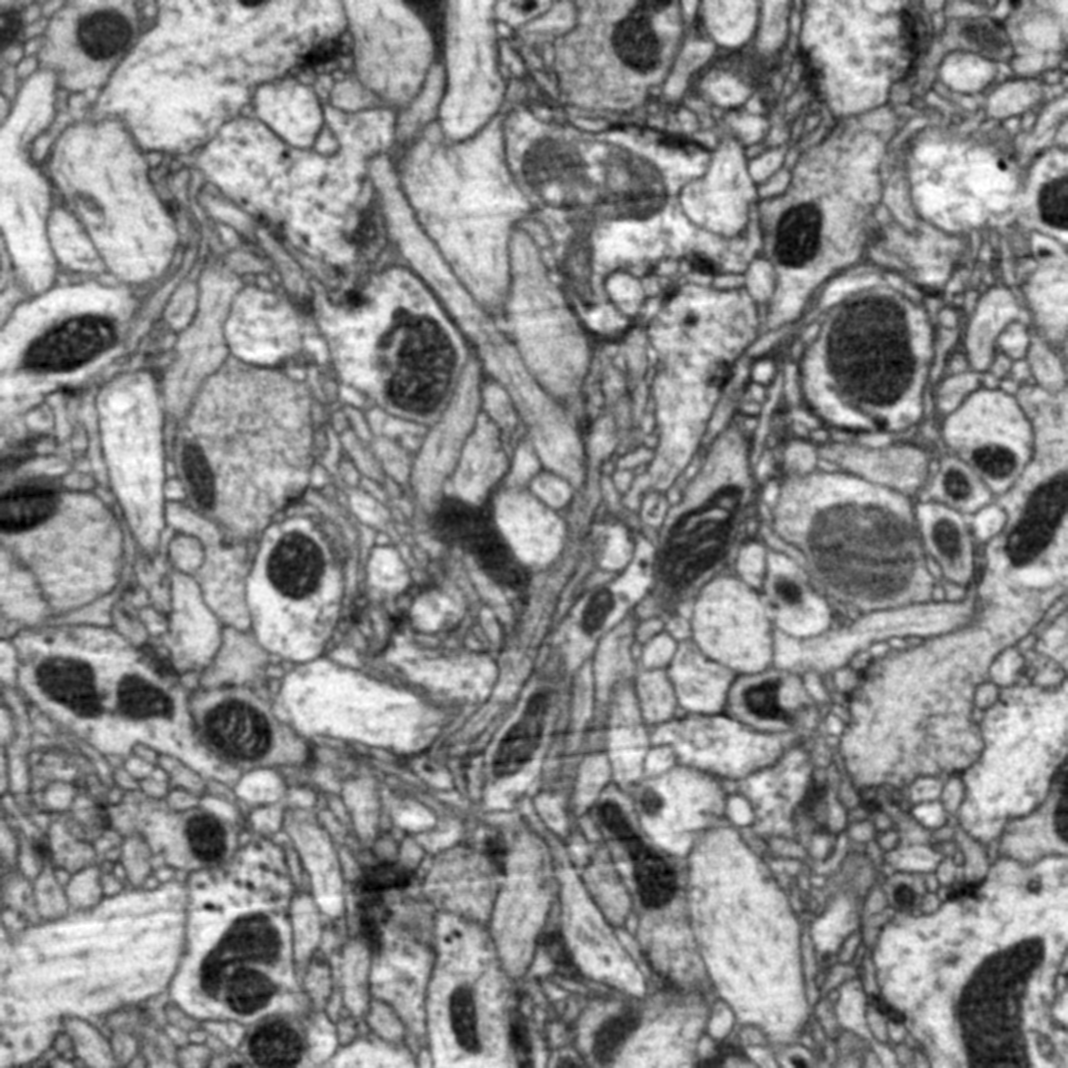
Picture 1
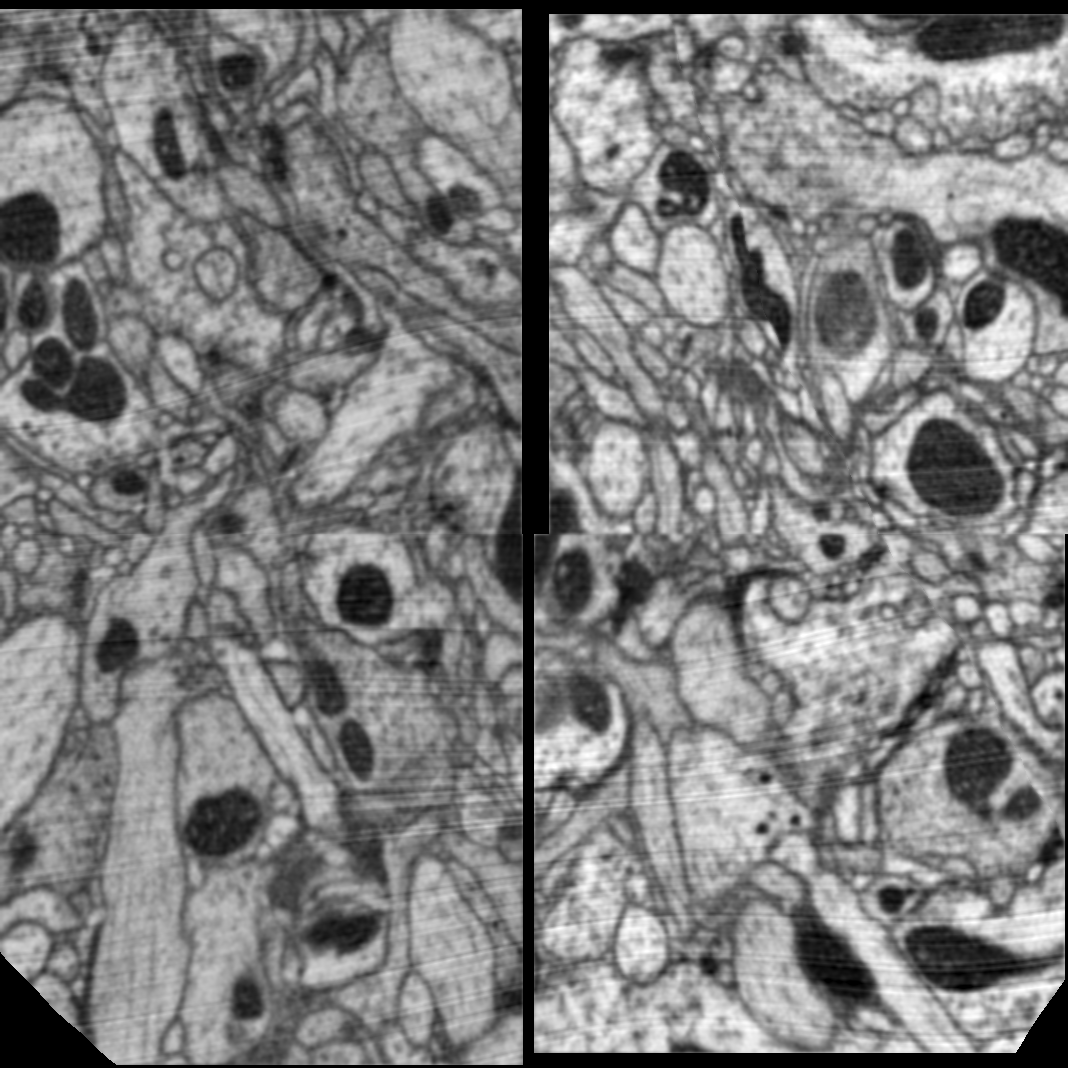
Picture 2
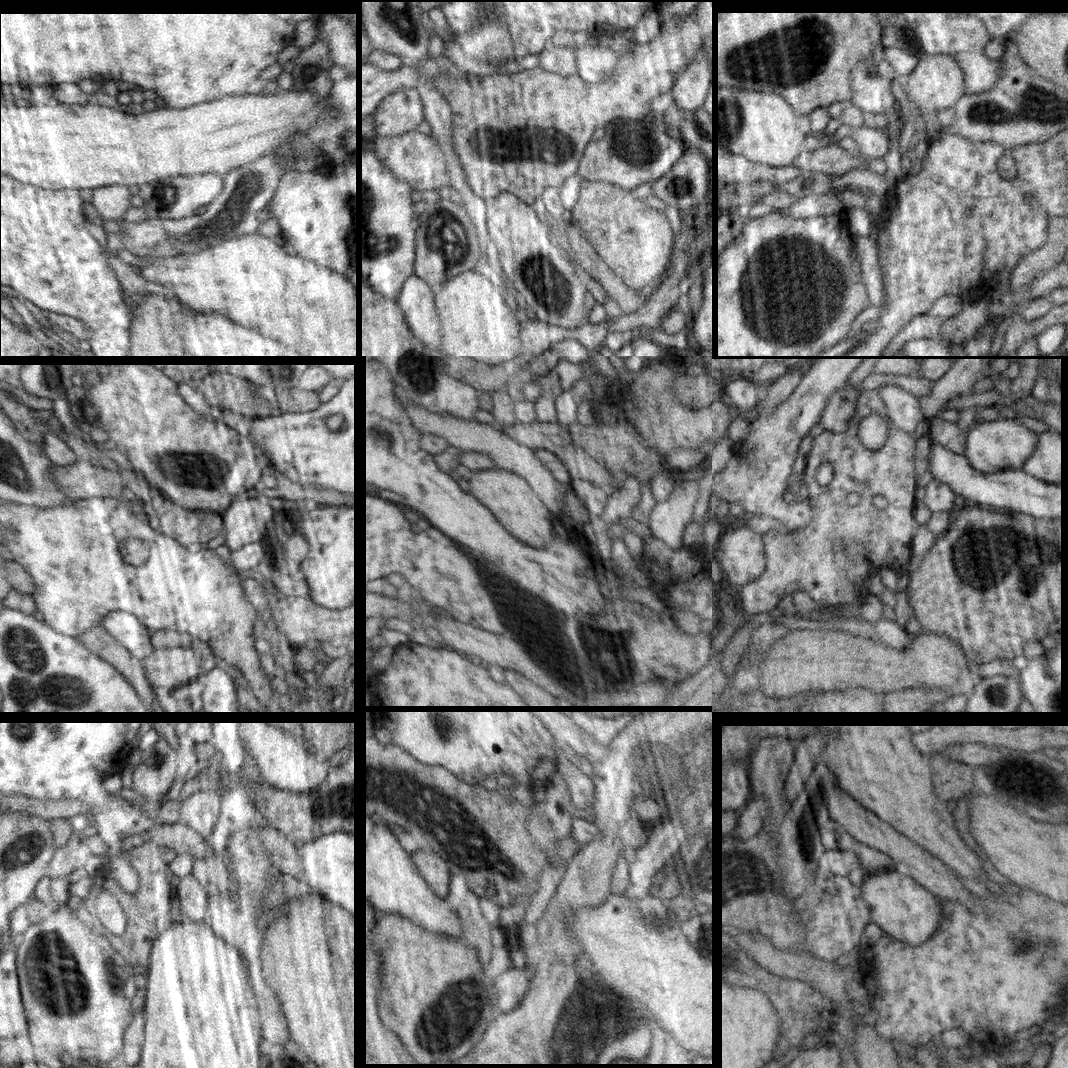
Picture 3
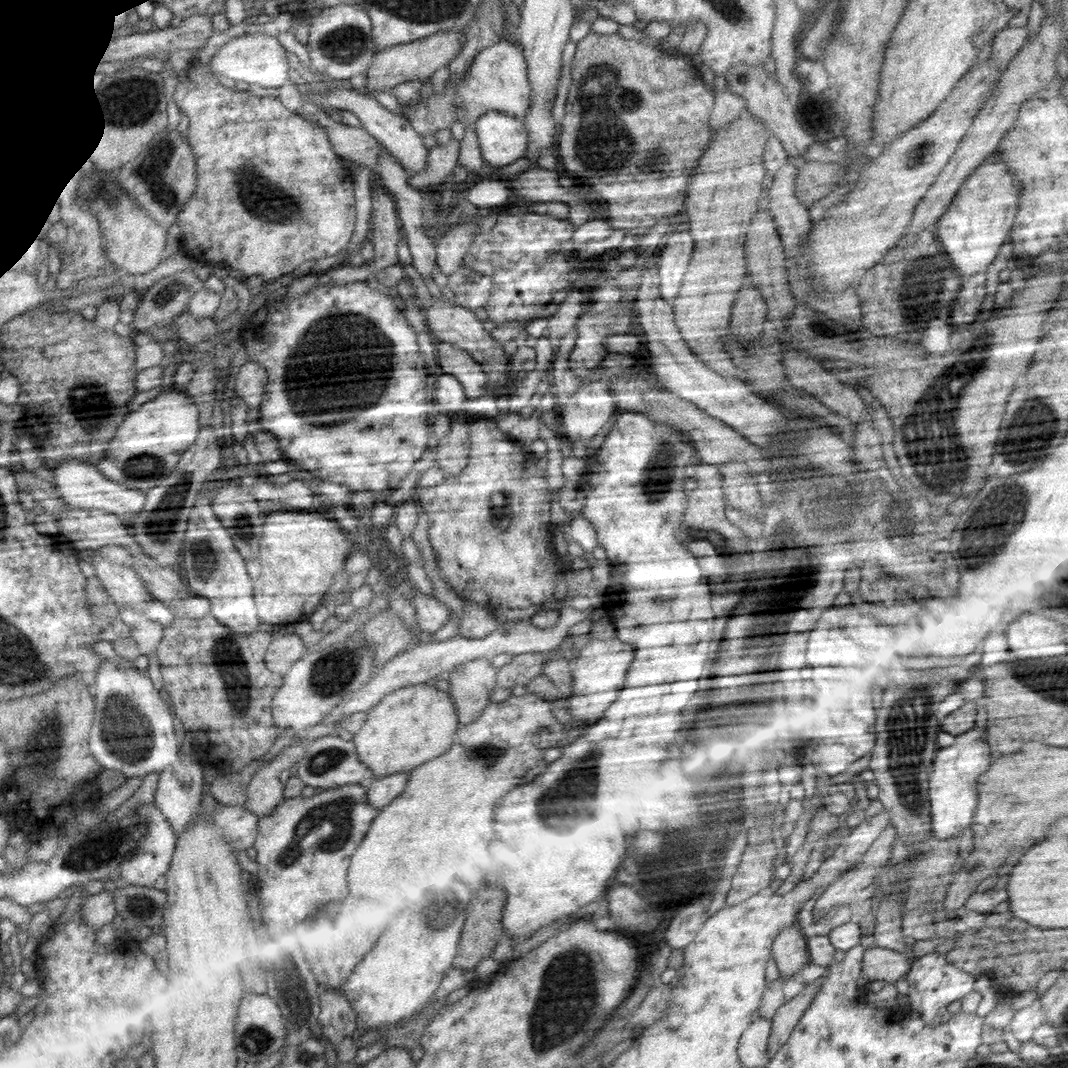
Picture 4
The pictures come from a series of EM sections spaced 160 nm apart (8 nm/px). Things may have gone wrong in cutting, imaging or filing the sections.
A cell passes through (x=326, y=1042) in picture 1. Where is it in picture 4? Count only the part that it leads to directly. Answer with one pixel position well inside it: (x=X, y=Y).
(x=838, y=1067)

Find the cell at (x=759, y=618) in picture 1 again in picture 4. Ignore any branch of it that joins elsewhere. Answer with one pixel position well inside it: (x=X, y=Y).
(x=409, y=728)

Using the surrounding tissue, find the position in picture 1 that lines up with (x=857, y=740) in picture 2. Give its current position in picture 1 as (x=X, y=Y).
(x=579, y=147)

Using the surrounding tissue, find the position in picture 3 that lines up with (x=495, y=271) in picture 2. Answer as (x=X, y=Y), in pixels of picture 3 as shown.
(x=348, y=423)

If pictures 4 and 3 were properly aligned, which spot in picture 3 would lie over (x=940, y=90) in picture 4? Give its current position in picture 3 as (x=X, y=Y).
(x=1035, y=887)

